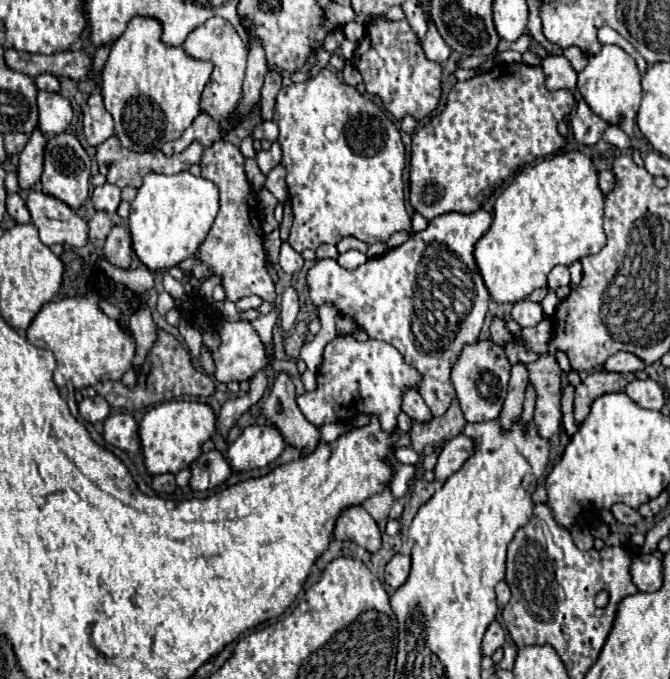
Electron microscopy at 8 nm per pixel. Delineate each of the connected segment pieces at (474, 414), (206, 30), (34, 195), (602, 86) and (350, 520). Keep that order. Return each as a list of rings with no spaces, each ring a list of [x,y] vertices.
[[[482,339],[472,345],[464,345],[460,357],[456,359],[456,365],[452,367],[452,385],[456,389],[462,413],[468,423],[484,423],[500,415],[504,397],[506,397],[506,389],[508,389],[510,367],[512,365],[506,359],[504,347],[490,339]]]
[[[212,17],[200,27],[196,27],[188,39],[184,41],[184,49],[190,57],[210,57],[214,63],[214,71],[210,75],[208,85],[202,91],[202,111],[210,113],[214,119],[224,121],[234,117],[236,107],[242,99],[242,81],[244,81],[244,71],[246,71],[246,45],[232,27],[230,21],[222,17]]]
[[[30,191],[26,205],[44,245],[50,247],[60,243],[64,247],[82,247],[88,241],[88,223],[56,197],[44,195],[42,191]]]
[[[602,45],[600,53],[592,55],[588,65],[578,73],[578,89],[596,115],[600,115],[604,121],[608,121],[612,125],[620,123],[620,129],[632,138],[634,136],[632,129],[634,119],[636,119],[640,99],[642,99],[640,79],[642,79],[642,73],[636,65],[636,61],[622,47]]]
[[[348,507],[342,511],[342,519],[336,521],[334,537],[340,541],[354,541],[370,553],[382,547],[380,529],[364,507]]]

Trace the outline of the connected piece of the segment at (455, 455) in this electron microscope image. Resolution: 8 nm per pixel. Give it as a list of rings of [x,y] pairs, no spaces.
[[[466,435],[450,439],[438,453],[438,463],[434,467],[434,479],[444,483],[454,471],[458,471],[472,453],[472,441]]]

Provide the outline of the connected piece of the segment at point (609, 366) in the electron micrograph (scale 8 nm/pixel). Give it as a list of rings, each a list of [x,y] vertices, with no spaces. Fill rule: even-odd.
[[[614,353],[612,357],[608,357],[608,361],[604,363],[606,371],[618,371],[618,373],[630,373],[630,371],[644,371],[644,361],[640,361],[640,357],[636,357],[634,353]]]

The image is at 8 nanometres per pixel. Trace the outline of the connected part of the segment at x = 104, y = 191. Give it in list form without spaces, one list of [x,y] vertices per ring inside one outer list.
[[[102,185],[102,187],[94,187],[92,191],[92,203],[96,211],[106,211],[106,213],[116,213],[118,205],[120,205],[120,189],[116,185]]]

